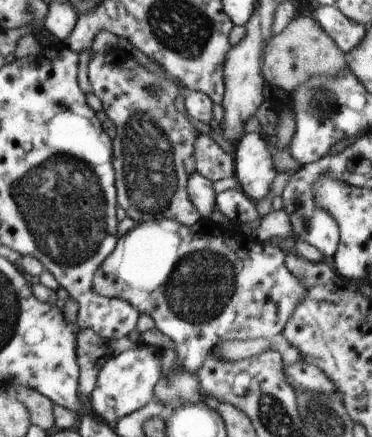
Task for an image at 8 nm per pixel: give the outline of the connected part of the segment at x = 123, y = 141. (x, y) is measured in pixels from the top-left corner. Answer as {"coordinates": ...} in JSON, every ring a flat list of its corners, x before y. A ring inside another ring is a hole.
{"coordinates":[[118,48,109,53,90,51,87,62,87,78,91,84,92,93,99,99,106,118,115,125,114,156,115,188,117,206,125,211,127,217,136,223,146,223,152,220,171,219,183,226,195,225,201,215,186,193,186,182,194,172,193,144,199,133,173,106,177,95,177,86,173,77,164,78,162,70,159,74,145,71,135,59]]}

